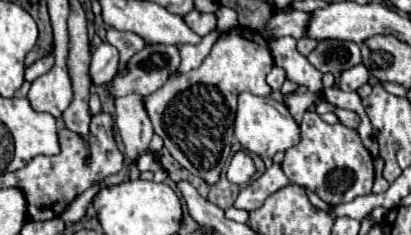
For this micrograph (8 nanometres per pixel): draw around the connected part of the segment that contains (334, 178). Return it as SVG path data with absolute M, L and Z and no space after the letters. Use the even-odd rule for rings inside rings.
M313 109L305 111L301 139L297 145L287 149L281 167L291 183L317 193L331 205L353 201L359 195L369 195L373 187L373 157L363 147L359 133L339 123L325 123Z

